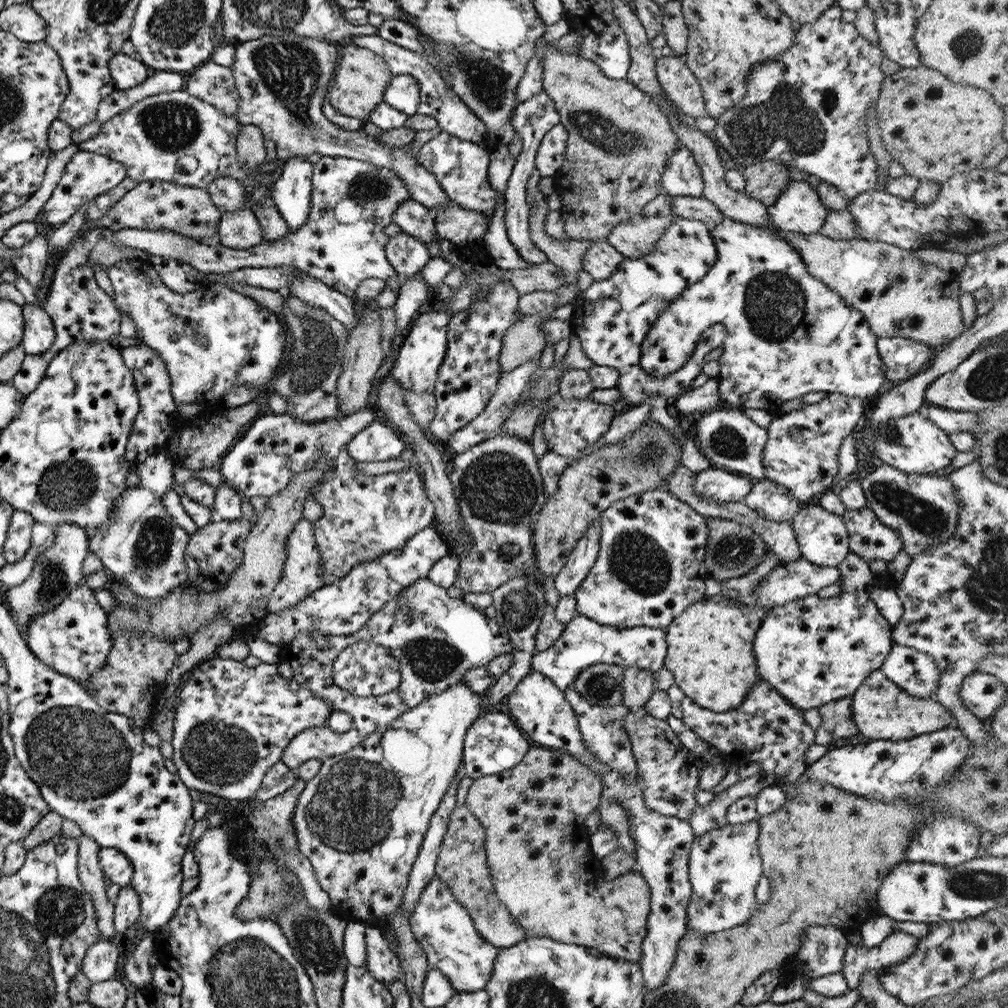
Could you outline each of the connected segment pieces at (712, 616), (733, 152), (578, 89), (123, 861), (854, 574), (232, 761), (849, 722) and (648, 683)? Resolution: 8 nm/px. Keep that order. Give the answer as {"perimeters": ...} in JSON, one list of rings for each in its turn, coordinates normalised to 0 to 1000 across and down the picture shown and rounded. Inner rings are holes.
{"perimeters":[[[[716,588],[696,594],[679,604],[674,613],[671,613],[660,625],[662,637],[662,650],[659,662],[670,673],[673,683],[684,690],[690,698],[711,707],[719,707],[732,702],[741,691],[745,681],[752,673],[751,657],[747,646],[747,635],[750,627],[754,625],[758,615],[758,606],[748,599],[741,601]]],[[[830,4],[821,7],[809,22],[791,27],[788,41],[780,53],[748,64],[740,76],[740,95],[710,117],[711,126],[704,135],[724,153],[735,169],[754,160],[767,159],[822,181],[833,188],[842,200],[854,199],[877,188],[888,190],[891,196],[905,197],[914,179],[874,177],[872,165],[861,145],[861,108],[872,98],[873,84],[878,77],[874,65],[879,58],[872,47],[865,46],[853,36],[846,24],[835,21],[835,11]]],[[[552,42],[546,44],[546,47],[543,48],[541,57],[540,62],[538,62],[539,89],[542,90],[544,95],[551,101],[551,106],[556,114],[558,125],[563,130],[563,143],[562,145],[560,161],[556,166],[555,171],[550,173],[551,190],[558,196],[558,205],[555,209],[560,219],[560,230],[563,236],[565,236],[567,239],[575,239],[579,237],[586,239],[595,239],[596,237],[601,238],[605,229],[614,220],[619,220],[629,213],[635,212],[637,207],[646,198],[649,198],[658,190],[656,177],[662,166],[664,158],[663,154],[667,154],[667,151],[673,150],[673,147],[676,146],[673,141],[673,134],[667,129],[664,117],[656,110],[653,101],[621,78],[609,79],[607,77],[602,77],[595,70],[591,62],[579,60],[574,54],[565,55],[563,53],[558,53],[558,51],[554,51]]],[[[100,840],[98,856],[106,875],[112,875],[119,881],[129,877],[133,862],[128,851],[120,843]]],[[[842,549],[841,553],[830,563],[834,569],[834,583],[837,588],[860,586],[866,569],[862,560],[853,552]]],[[[208,653],[192,663],[181,677],[180,683],[172,693],[174,699],[174,713],[173,713],[173,728],[171,729],[172,749],[170,753],[175,759],[175,764],[179,774],[190,784],[196,784],[199,787],[206,786],[206,788],[214,788],[214,790],[220,790],[220,792],[226,792],[226,794],[245,795],[252,792],[254,786],[258,784],[259,776],[262,769],[266,767],[266,764],[279,755],[282,743],[286,740],[286,737],[297,726],[304,723],[309,723],[313,720],[324,721],[325,711],[333,704],[330,704],[328,696],[317,692],[316,689],[312,688],[309,685],[306,685],[298,681],[291,674],[283,674],[276,669],[275,658],[264,659],[258,658],[254,662],[247,663],[242,659],[242,656],[234,656],[230,654],[217,654]]],[[[843,690],[820,696],[813,702],[814,718],[826,730],[826,734],[820,739],[821,742],[833,739],[840,732],[843,734],[851,730],[852,726],[847,718],[844,700],[845,693]]],[[[619,663],[617,683],[617,698],[624,703],[637,701],[651,684],[648,680],[648,668],[643,664]]]]}

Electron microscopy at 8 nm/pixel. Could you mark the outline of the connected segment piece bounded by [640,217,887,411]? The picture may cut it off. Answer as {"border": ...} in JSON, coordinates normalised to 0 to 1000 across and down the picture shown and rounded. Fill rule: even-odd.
{"border":[[[718,215],[714,222],[705,227],[705,233],[708,237],[712,258],[708,264],[692,279],[683,286],[679,286],[679,292],[673,293],[663,304],[662,307],[651,314],[648,324],[643,328],[641,335],[636,343],[635,363],[642,368],[643,371],[651,375],[658,375],[672,367],[684,358],[688,347],[689,347],[691,339],[694,337],[695,331],[702,325],[709,323],[711,320],[721,325],[721,332],[717,339],[718,348],[713,355],[715,363],[713,369],[713,392],[714,395],[722,401],[724,405],[737,407],[739,405],[748,405],[748,407],[766,407],[768,403],[775,403],[775,400],[785,398],[786,396],[794,396],[798,391],[804,389],[820,389],[833,390],[842,394],[851,394],[865,399],[869,394],[871,387],[880,379],[878,374],[878,363],[870,348],[870,333],[863,327],[862,321],[859,319],[857,313],[844,305],[833,293],[829,292],[819,285],[813,277],[808,276],[801,267],[794,251],[783,243],[774,233],[762,229],[758,224],[748,224],[742,221],[735,221],[725,216]]]}

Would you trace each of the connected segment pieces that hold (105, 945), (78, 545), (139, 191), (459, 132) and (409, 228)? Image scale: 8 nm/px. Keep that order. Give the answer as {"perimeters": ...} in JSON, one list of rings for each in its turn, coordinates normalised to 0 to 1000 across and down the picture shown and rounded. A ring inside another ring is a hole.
{"perimeters":[[[[99,933],[87,939],[80,964],[92,975],[112,971],[117,960],[117,942],[113,936]]],[[[73,519],[60,520],[56,521],[54,533],[54,540],[36,555],[30,571],[22,579],[10,581],[5,587],[3,596],[5,600],[8,597],[8,601],[12,603],[14,619],[23,629],[34,611],[40,611],[39,609],[50,607],[56,603],[71,585],[78,582],[77,579],[84,570],[81,563],[82,558],[88,550],[89,539],[85,526]]],[[[150,179],[137,182],[115,202],[110,202],[105,212],[98,217],[104,227],[111,229],[125,226],[169,228],[200,240],[212,237],[219,210],[212,204],[204,188],[181,185],[165,179]]],[[[378,35],[349,36],[343,43],[360,47],[368,52],[374,53],[384,62],[390,75],[405,73],[409,75],[418,88],[418,100],[413,112],[422,113],[434,119],[434,125],[444,133],[450,133],[454,138],[462,138],[489,149],[489,143],[484,138],[482,124],[472,115],[451,93],[442,87],[438,76],[425,63],[423,58],[415,52],[403,50],[397,46],[388,44],[381,40]]],[[[404,196],[391,209],[390,221],[422,242],[435,235],[430,212],[410,196]]]]}

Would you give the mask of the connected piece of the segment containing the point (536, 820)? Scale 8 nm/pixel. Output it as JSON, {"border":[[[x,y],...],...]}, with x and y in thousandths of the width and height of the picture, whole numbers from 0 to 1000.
{"border":[[[535,740],[524,743],[516,759],[510,760],[508,763],[469,773],[461,799],[464,801],[464,804],[468,805],[468,808],[471,808],[471,811],[480,820],[483,856],[485,857],[491,886],[496,895],[512,911],[525,930],[547,931],[552,935],[582,938],[584,941],[594,942],[600,949],[615,951],[617,954],[636,956],[638,947],[636,943],[637,936],[642,926],[643,908],[645,907],[646,881],[632,861],[624,866],[616,867],[607,873],[601,872],[595,853],[588,848],[585,841],[585,828],[579,822],[578,815],[583,808],[592,804],[592,800],[596,795],[597,785],[594,768],[589,767],[587,763],[577,759],[567,749],[560,745]]]}

